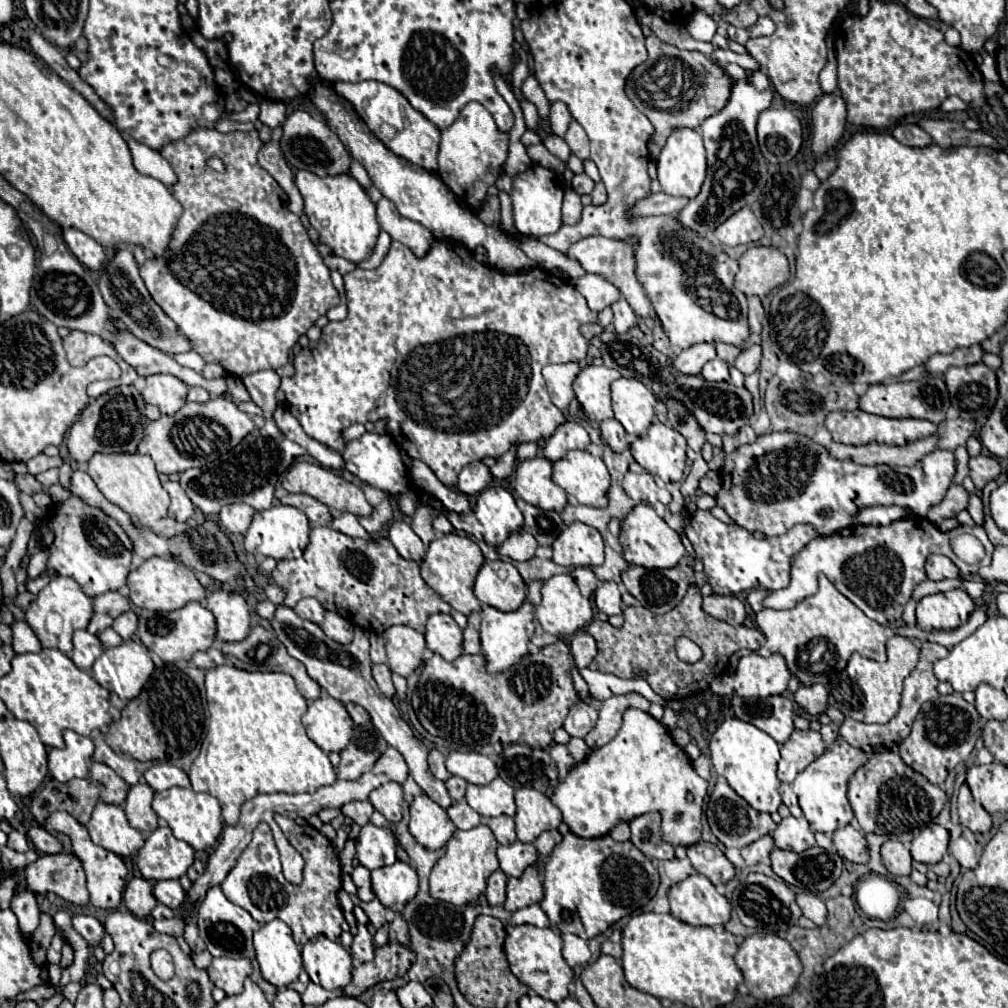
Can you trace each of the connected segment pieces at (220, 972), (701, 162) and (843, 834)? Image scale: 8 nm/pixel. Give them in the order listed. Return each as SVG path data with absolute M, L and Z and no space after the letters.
M214 957L208 975L210 981L226 991L226 995L236 995L244 989L244 979L252 973L250 959L228 959L228 957Z
M678 129L668 137L666 147L658 157L658 183L666 195L672 197L696 197L706 177L706 151L702 137L694 129Z
M846 825L842 829L836 829L832 835L832 841L838 849L838 853L852 861L852 863L868 863L868 843L860 831L856 831L852 825Z

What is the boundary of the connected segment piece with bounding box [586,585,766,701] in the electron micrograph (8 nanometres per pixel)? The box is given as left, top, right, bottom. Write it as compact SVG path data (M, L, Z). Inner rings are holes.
M690 585L684 599L680 605L676 605L672 611L664 615L656 615L640 605L636 607L626 607L624 609L624 625L620 629L612 627L610 623L602 621L592 621L588 625L588 633L596 639L598 645L598 655L590 663L592 669L602 671L602 673L612 673L620 679L632 679L636 677L638 671L646 673L646 681L650 687L664 699L684 699L692 697L698 693L708 691L712 679L722 673L724 665L728 663L728 657L740 649L750 649L758 651L764 645L764 635L758 629L746 629L742 625L730 625L726 621L718 621L702 611L702 595L698 585ZM678 637L688 637L692 639L702 651L704 659L686 665L676 657L674 643ZM724 653L726 653L726 663L724 663Z

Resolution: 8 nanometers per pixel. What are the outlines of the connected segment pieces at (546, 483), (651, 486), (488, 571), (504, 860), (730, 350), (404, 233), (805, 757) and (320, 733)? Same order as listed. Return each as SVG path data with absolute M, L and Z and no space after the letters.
M544 457L520 461L516 467L514 491L526 503L544 511L562 511L566 507L566 491L552 481L552 463Z
M628 471L624 475L622 489L634 501L644 501L644 503L650 503L650 505L654 505L656 501L662 501L666 505L672 499L668 489L658 487L650 473L632 473L632 471Z
M484 561L476 575L474 595L496 609L516 609L524 601L524 581L510 561Z
M514 841L512 845L498 845L500 869L508 877L520 877L526 867L536 863L536 859L538 859L538 851L532 843Z
M716 343L716 357L720 361L724 361L728 367L734 365L734 359L740 355L740 349L736 349L734 345L720 345Z
M386 197L380 199L380 203L376 205L376 211L378 211L380 227L392 239L406 245L416 257L424 257L430 251L434 235L424 225L410 221L406 217L400 217L400 213L396 213L396 207L392 205L392 201L388 201Z
M794 729L790 739L780 745L782 763L778 767L778 779L784 783L792 783L800 769L816 761L820 753L824 753L824 743L818 731L800 731Z
M326 693L308 705L302 723L308 737L324 753L340 753L348 747L348 741L352 737L352 719L346 707Z

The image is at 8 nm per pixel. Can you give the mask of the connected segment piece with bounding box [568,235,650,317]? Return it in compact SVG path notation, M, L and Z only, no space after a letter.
M586 237L580 239L578 243L574 243L568 251L568 257L576 259L588 273L596 273L606 277L612 285L616 285L622 295L626 297L626 301L632 305L632 309L636 311L636 315L640 317L650 317L650 303L648 297L644 293L644 287L638 283L634 269L636 269L636 261L634 261L634 245L638 243L636 237L628 237L628 239L608 239L608 237Z

